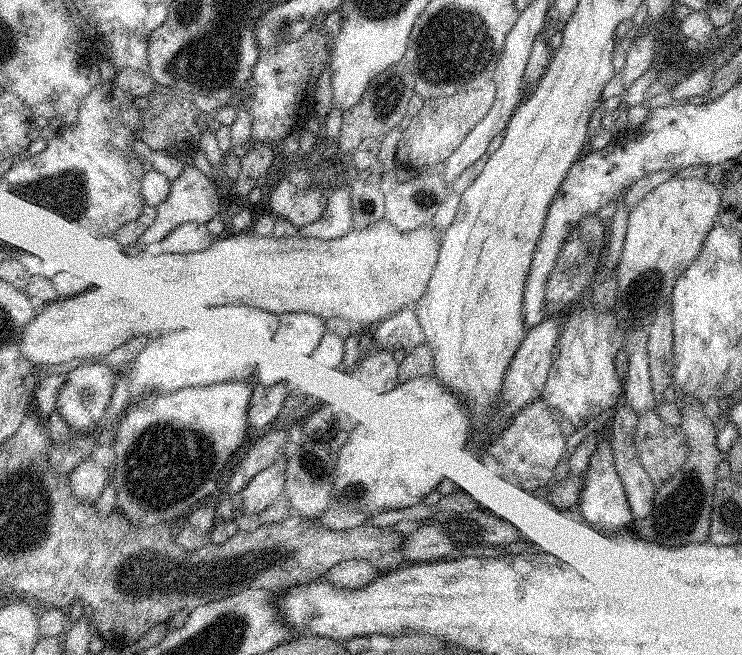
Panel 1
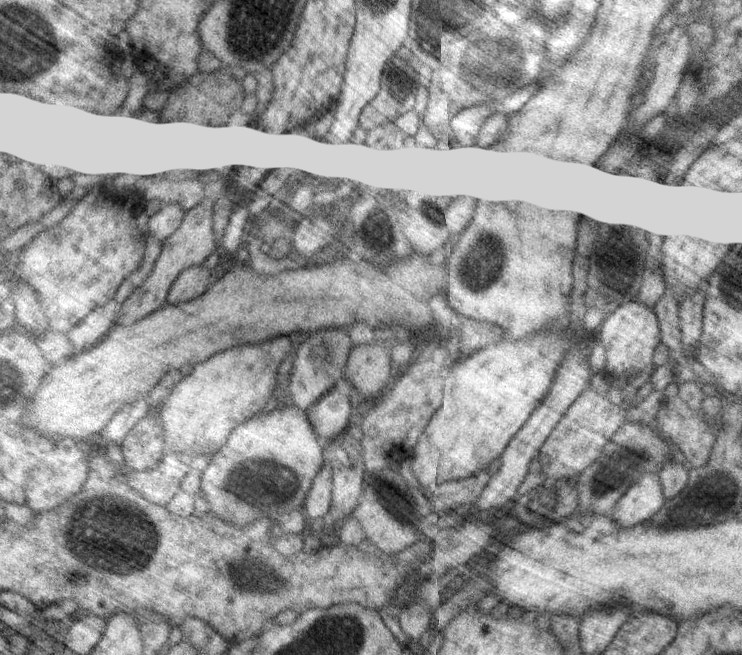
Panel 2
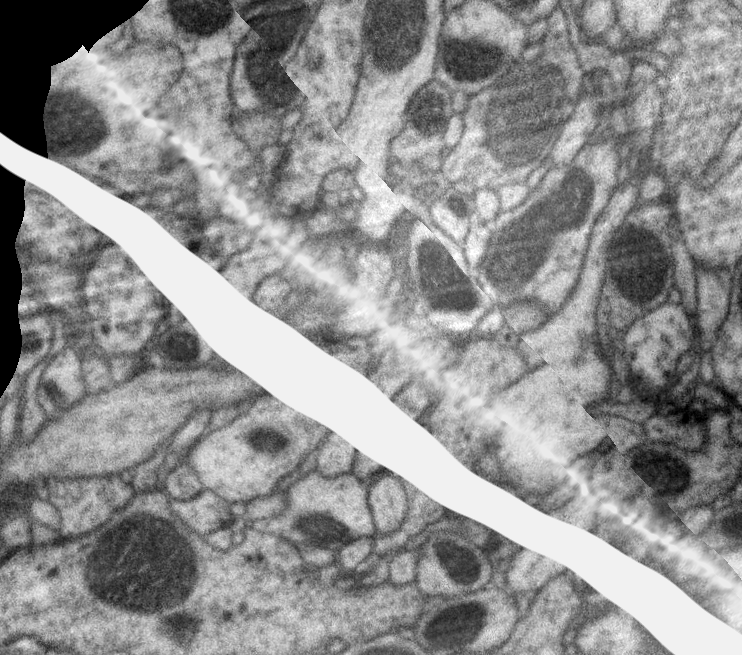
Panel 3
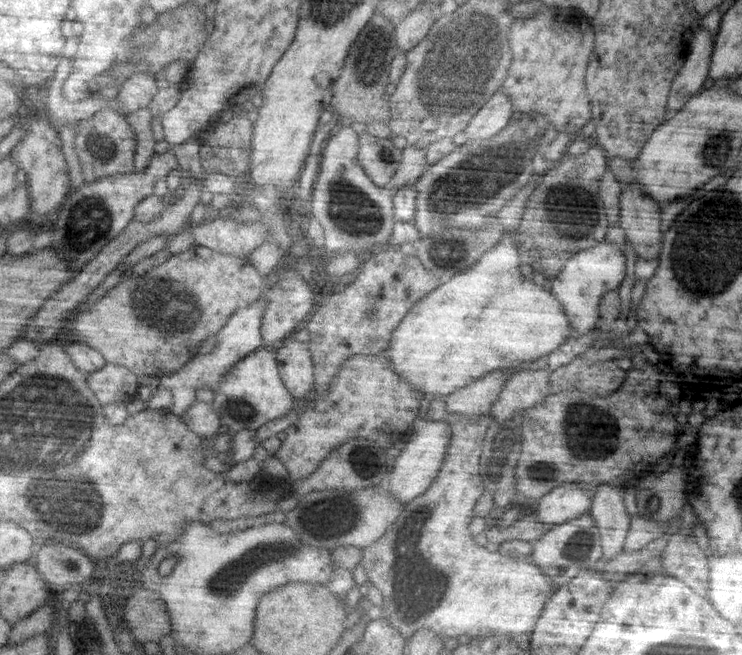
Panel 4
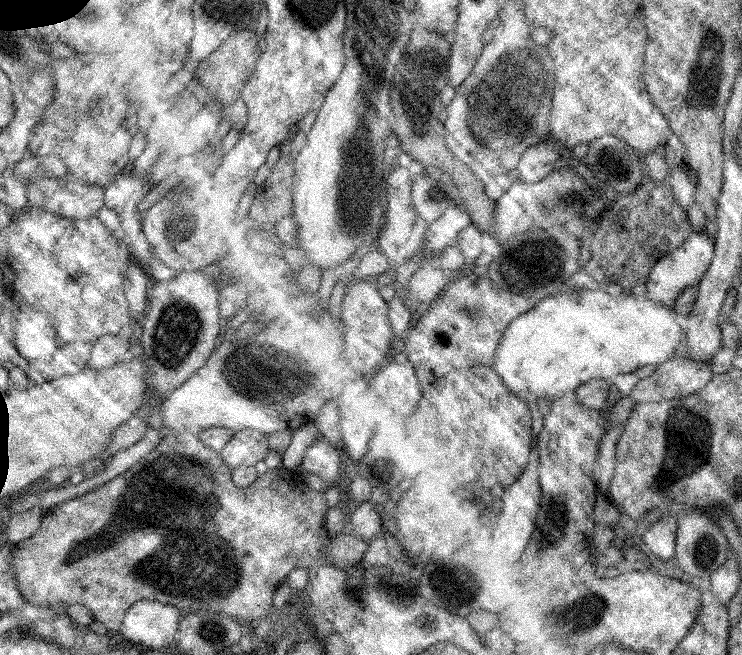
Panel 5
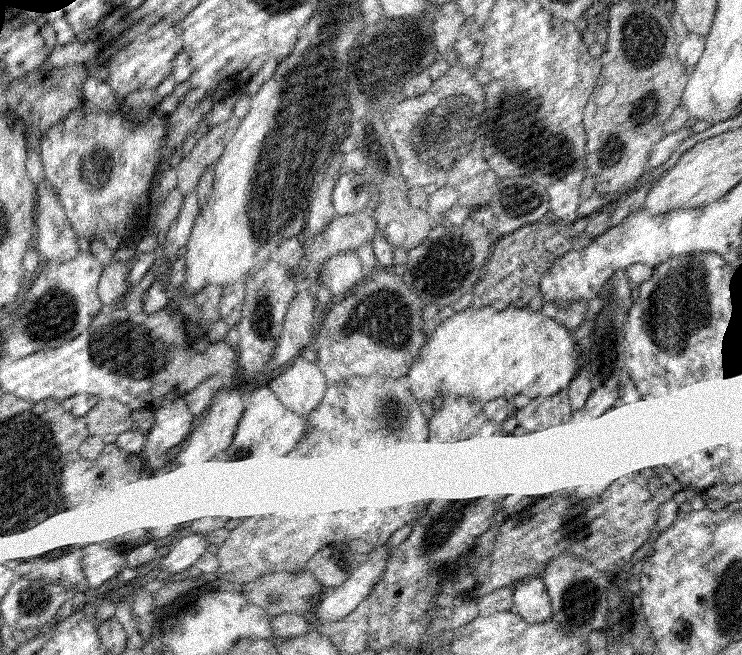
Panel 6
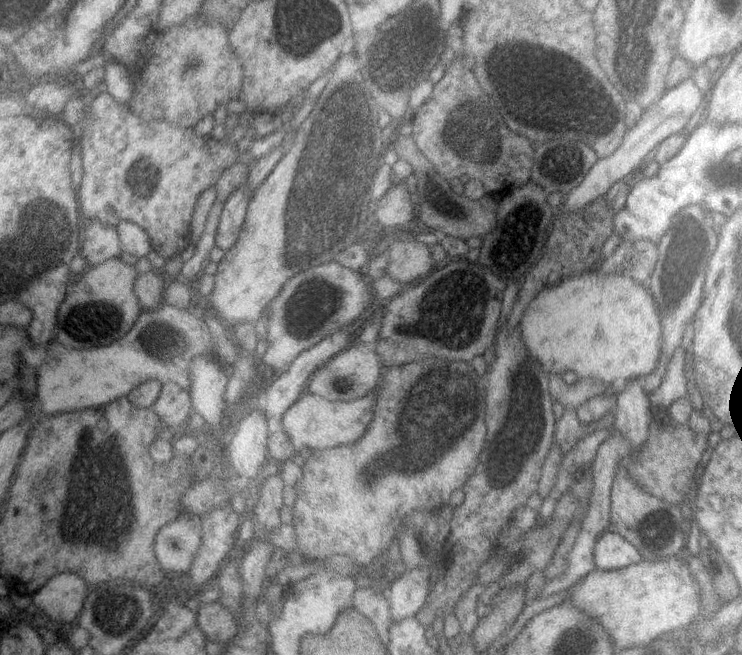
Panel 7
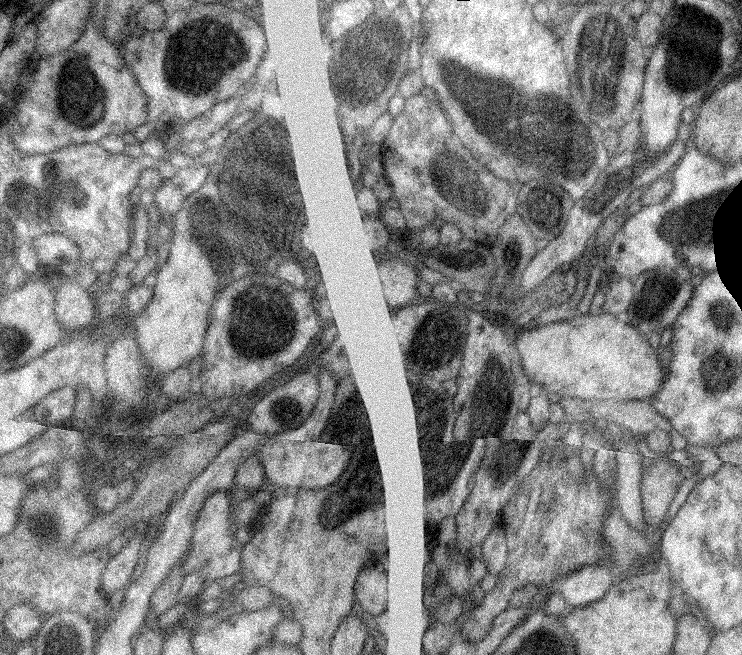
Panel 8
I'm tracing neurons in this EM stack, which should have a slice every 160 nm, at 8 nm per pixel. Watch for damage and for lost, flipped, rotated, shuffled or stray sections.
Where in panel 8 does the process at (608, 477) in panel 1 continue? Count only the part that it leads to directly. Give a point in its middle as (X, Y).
(590, 584)

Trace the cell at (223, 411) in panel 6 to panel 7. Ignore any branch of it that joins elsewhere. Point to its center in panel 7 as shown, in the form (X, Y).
(248, 452)

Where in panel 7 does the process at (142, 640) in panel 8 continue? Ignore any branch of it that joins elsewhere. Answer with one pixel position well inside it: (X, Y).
(219, 620)

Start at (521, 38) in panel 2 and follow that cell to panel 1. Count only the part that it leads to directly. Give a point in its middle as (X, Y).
(440, 129)

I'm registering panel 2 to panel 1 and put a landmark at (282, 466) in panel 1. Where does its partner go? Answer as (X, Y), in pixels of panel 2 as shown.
(353, 484)

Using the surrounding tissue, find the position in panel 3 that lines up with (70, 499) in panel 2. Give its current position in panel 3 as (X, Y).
(114, 531)

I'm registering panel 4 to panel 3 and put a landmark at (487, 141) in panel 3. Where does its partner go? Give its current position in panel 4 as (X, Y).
(426, 84)

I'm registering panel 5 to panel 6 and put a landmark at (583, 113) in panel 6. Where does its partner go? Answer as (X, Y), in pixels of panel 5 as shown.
(637, 54)

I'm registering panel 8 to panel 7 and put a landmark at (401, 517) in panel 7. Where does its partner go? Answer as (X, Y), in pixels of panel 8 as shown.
(359, 548)

